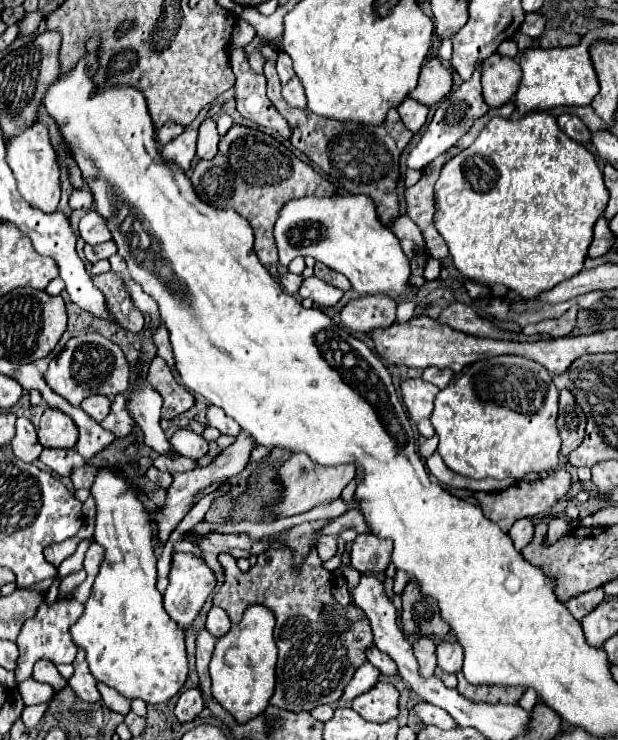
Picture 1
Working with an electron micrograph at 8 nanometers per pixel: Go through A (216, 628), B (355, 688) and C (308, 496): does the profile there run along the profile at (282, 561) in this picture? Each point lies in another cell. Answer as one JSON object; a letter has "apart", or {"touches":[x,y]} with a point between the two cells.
{"A":{"touches":[224,612]},"B":{"touches":[351,678]},"C":"apart"}

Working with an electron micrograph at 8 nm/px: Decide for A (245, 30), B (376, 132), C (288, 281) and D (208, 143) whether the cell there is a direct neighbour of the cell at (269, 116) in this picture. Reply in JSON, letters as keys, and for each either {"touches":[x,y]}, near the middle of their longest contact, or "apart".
{"A":{"touches":[239,47]},"B":{"touches":[276,107]},"C":"apart","D":"apart"}

